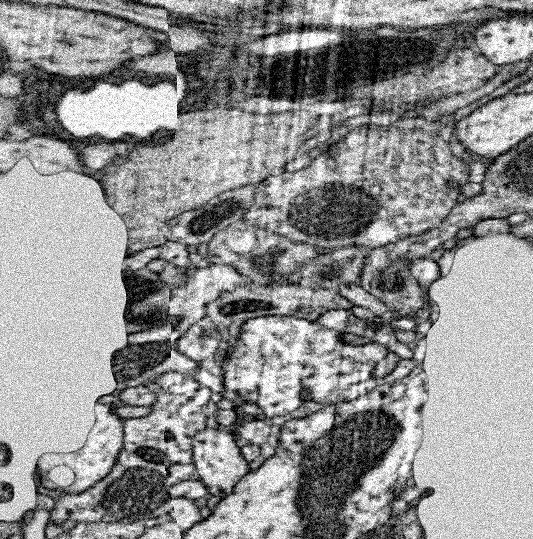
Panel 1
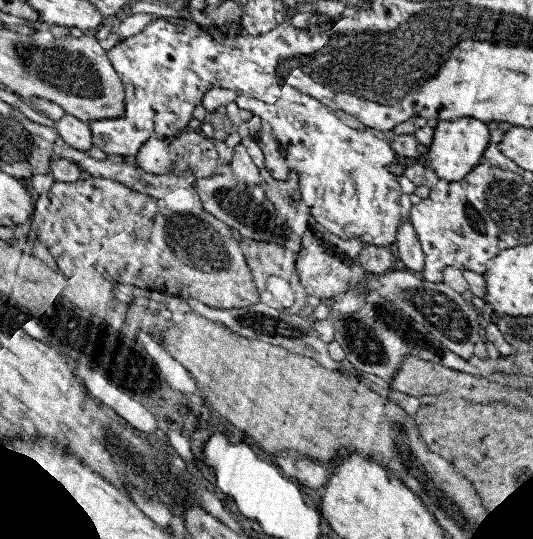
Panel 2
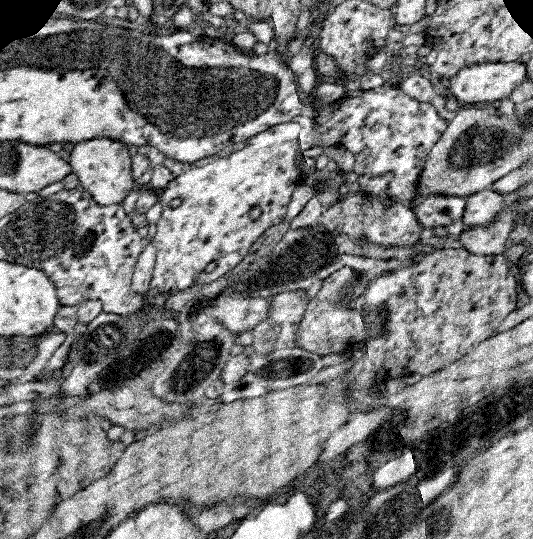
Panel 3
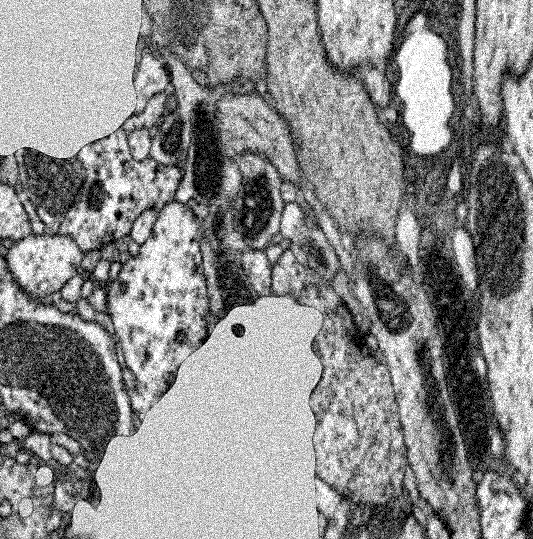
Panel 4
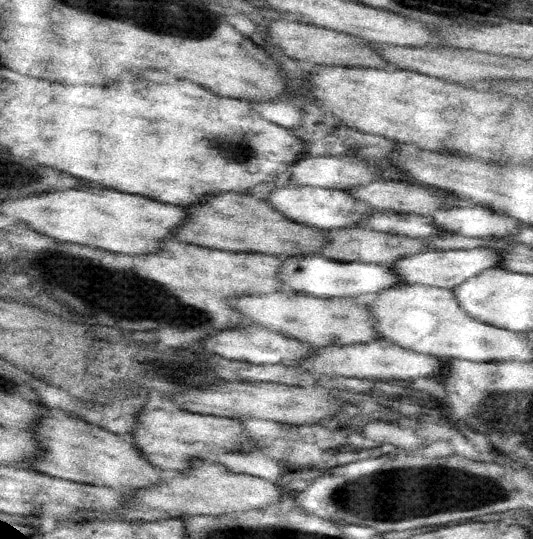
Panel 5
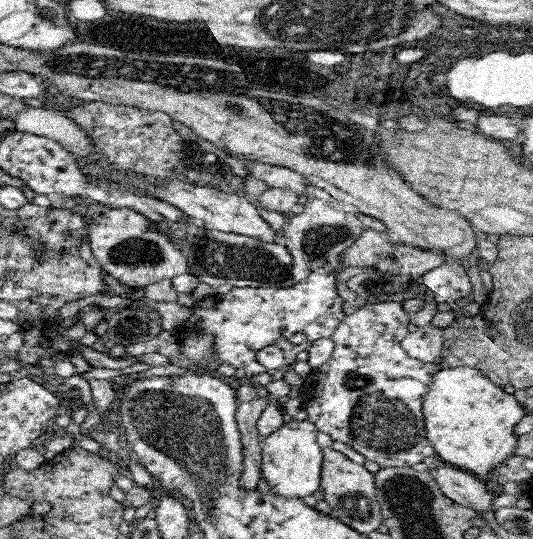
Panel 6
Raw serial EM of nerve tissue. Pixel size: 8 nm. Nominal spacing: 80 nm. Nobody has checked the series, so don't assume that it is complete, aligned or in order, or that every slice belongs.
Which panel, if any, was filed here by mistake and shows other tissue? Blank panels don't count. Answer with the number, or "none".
5

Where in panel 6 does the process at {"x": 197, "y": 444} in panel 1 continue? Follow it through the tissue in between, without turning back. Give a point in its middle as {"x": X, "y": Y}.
{"x": 292, "y": 461}

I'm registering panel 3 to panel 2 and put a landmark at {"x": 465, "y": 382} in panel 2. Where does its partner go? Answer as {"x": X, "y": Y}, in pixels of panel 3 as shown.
{"x": 76, "y": 408}

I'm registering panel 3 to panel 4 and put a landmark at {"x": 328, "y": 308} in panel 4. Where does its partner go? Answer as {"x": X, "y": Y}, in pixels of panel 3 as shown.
{"x": 331, "y": 337}

